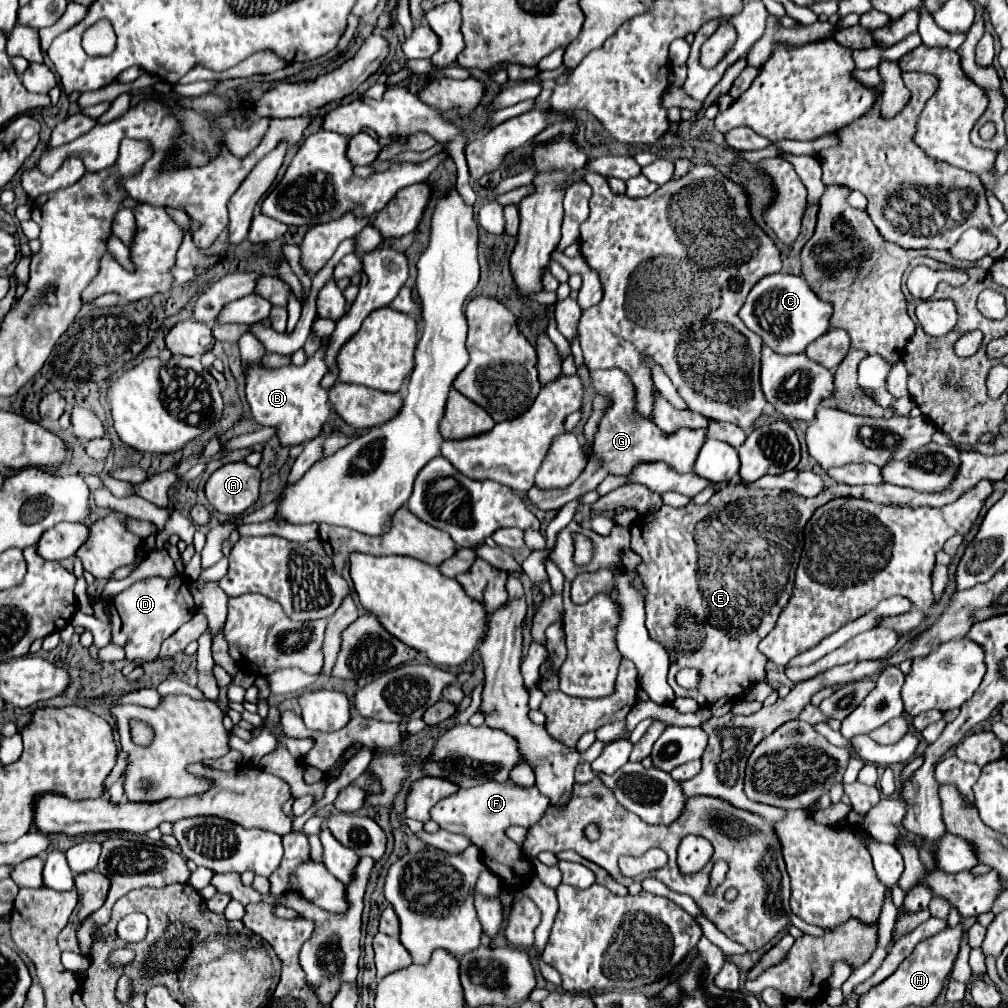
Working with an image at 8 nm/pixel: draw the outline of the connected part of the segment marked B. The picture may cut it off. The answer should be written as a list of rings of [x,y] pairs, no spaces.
[[[322,349],[302,367],[290,365],[270,369],[258,361],[252,365],[244,365],[242,371],[246,379],[246,399],[250,403],[252,417],[266,427],[278,427],[278,439],[284,447],[306,443],[322,431],[330,417],[328,393],[320,387],[320,379],[326,373]]]

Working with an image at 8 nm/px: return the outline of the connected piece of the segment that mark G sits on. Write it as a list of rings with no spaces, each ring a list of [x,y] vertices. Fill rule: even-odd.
[[[618,367],[608,371],[592,371],[590,377],[596,387],[596,393],[604,393],[612,399],[612,407],[606,411],[604,419],[600,421],[596,441],[594,441],[594,455],[590,457],[584,473],[566,489],[542,491],[538,487],[532,487],[528,491],[528,499],[542,511],[560,509],[574,497],[586,494],[586,491],[595,490],[602,482],[602,469],[614,475],[628,475],[636,463],[666,461],[676,471],[688,473],[692,471],[698,451],[706,441],[708,429],[680,429],[680,431],[674,431],[672,435],[664,435],[664,431],[660,431],[652,421],[644,419],[644,415],[636,411],[636,387],[632,387],[632,381],[628,379],[628,375],[624,375],[624,371],[620,371]]]

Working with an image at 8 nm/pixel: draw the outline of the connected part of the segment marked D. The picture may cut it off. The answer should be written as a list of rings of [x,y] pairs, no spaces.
[[[176,575],[172,579],[150,577],[136,581],[132,587],[124,589],[110,601],[108,609],[112,623],[112,643],[120,645],[126,651],[128,661],[154,661],[158,657],[162,641],[194,617],[196,605],[188,585],[188,579],[182,575]]]

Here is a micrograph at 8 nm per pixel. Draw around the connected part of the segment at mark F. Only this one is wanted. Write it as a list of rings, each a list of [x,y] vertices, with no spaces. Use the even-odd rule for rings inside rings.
[[[512,781],[484,783],[480,787],[458,789],[450,797],[440,799],[432,807],[430,819],[436,821],[446,831],[456,831],[472,839],[472,845],[476,845],[482,851],[484,865],[496,877],[500,877],[506,889],[518,889],[532,879],[534,869],[532,863],[522,855],[522,847],[506,837],[506,829],[510,825],[536,823],[536,819],[542,817],[548,805],[550,799],[544,797],[536,787],[518,787]]]

